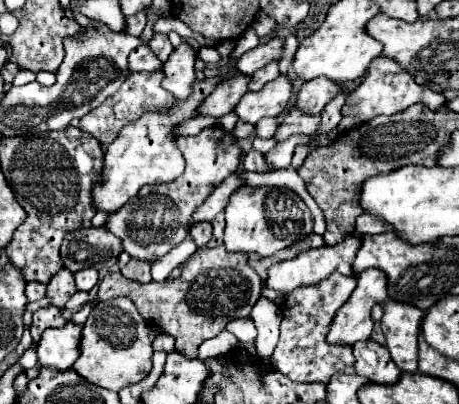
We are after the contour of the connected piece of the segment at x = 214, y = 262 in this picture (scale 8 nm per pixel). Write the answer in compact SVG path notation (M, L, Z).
M199 247L181 265L181 275L163 283L137 283L125 279L119 271L111 271L99 285L99 299L109 301L115 297L129 297L143 319L163 333L169 333L177 341L177 351L187 359L197 357L197 349L203 341L217 337L227 321L249 317L253 305L261 297L261 277L249 267L247 255L237 255L219 247Z

